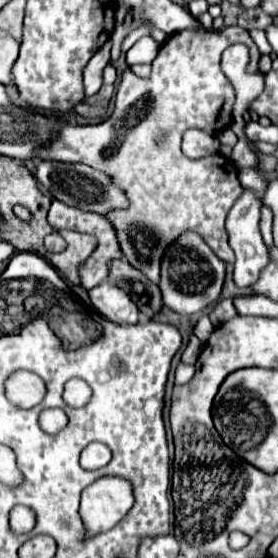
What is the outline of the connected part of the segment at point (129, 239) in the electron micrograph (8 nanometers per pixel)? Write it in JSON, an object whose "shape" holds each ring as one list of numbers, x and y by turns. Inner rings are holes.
{"shape":[[233,26,207,34,197,34,193,30,177,32,161,46,151,64,149,78,139,78,131,68,123,72,115,94,115,110,105,122,93,126,67,124,59,140,35,158,83,162,113,178,115,186,127,196,129,206,111,210,105,218,115,228,127,262,155,284,159,282,159,266,165,248,175,244,185,232,199,234,225,264,235,262,227,242,225,218,239,200,239,194,243,194,237,170,225,156,221,172,221,160,217,156,191,160,181,152,185,130,197,128,215,134,229,126,235,90,221,72,219,62,223,50,235,42,243,42,249,48,251,62,247,70,257,74,261,54,245,28]]}

